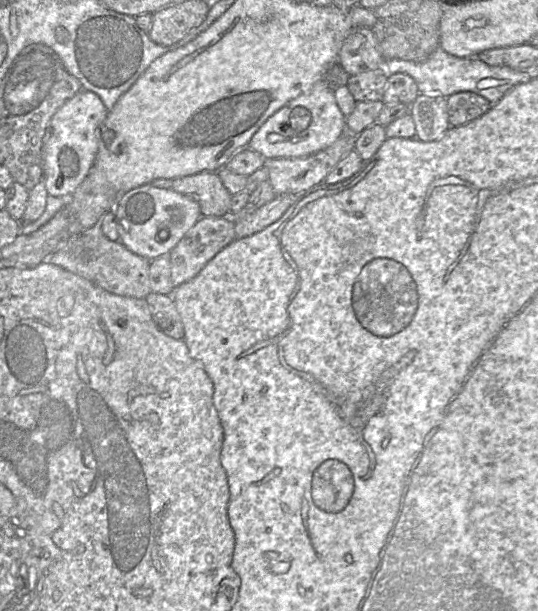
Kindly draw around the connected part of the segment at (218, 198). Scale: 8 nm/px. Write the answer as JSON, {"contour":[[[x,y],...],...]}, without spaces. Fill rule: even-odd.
{"contour":[[[216,171],[173,179],[171,189],[193,197],[200,205],[202,216],[229,216],[232,195]]]}

